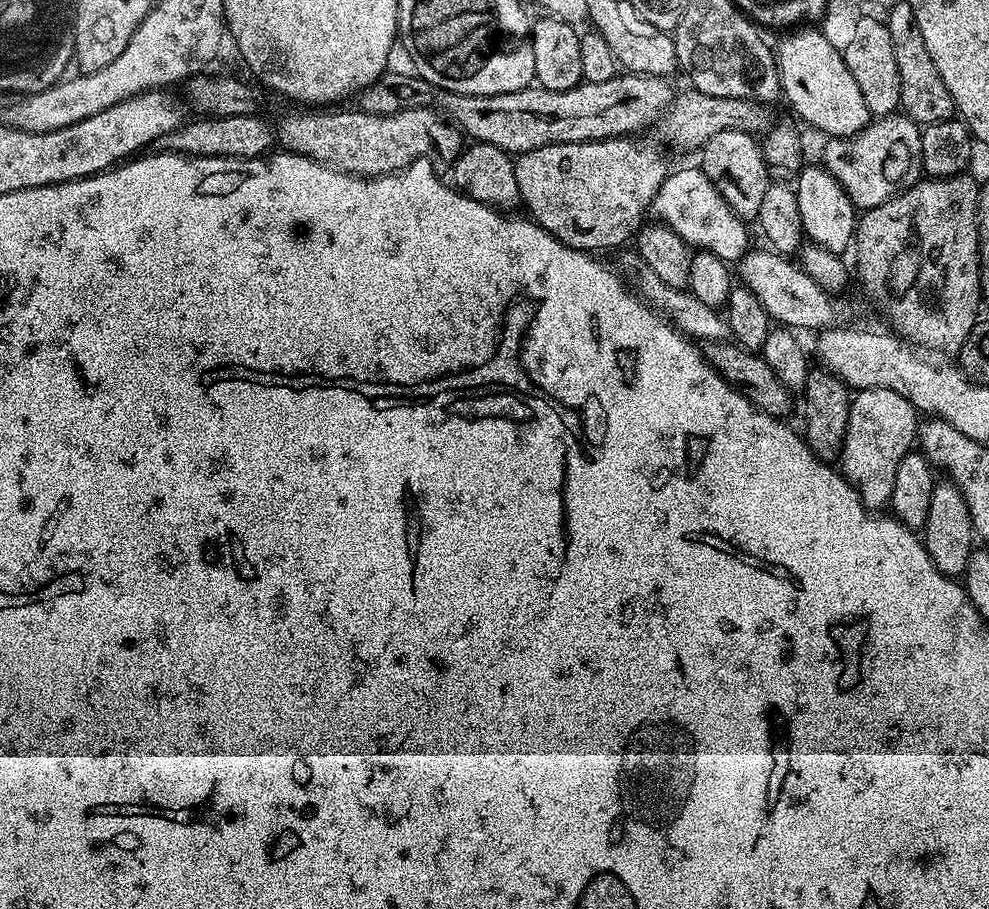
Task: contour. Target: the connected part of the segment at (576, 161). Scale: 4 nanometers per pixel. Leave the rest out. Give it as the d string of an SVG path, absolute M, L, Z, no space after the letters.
M617 138L614 140L589 140L587 144L547 144L546 146L542 146L538 150L530 150L529 152L521 152L519 155L513 159L513 166L514 166L514 175L515 175L515 181L518 182L518 190L520 191L520 198L523 204L523 207L526 208L528 207L528 212L527 215L531 217L531 219L535 220L536 223L540 224L544 229L550 233L551 236L554 238L558 238L565 244L566 246L570 246L571 248L577 248L578 251L580 252L586 252L589 254L596 254L599 253L599 248L616 248L619 249L621 246L619 244L624 244L633 239L635 237L636 233L640 231L642 225L645 223L646 217L644 217L644 212L645 216L646 213L651 209L652 207L652 200L656 197L658 194L658 190L662 186L663 182L665 179L668 177L668 173L670 171L670 165L668 165L668 160L666 157L663 156L662 153L659 152L658 149L655 148L654 145L652 144L647 144L646 141L644 140L638 140L642 138Z

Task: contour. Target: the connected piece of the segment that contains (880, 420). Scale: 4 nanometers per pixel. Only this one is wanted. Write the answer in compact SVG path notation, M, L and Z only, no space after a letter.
M861 388L853 395L844 449L840 452L838 464L843 476L859 492L865 508L884 510L889 507L898 462L902 462L907 452L913 451L917 440L918 413L912 403L902 398L902 394L889 388Z

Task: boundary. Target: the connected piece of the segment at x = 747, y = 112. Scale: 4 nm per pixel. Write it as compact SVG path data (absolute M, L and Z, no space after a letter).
M688 90L685 96L677 95L672 107L666 113L668 120L668 140L676 148L696 148L708 144L714 134L722 130L742 130L753 134L767 134L772 131L778 117L772 113L772 104L761 104L758 100L740 98L718 98Z

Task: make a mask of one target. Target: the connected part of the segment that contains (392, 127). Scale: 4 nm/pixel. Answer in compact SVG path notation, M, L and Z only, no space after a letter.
M415 108L402 110L398 114L379 116L353 110L353 112L326 112L330 110L296 110L290 116L284 116L275 121L274 132L278 137L278 144L283 151L293 152L295 156L305 156L314 162L324 164L339 172L348 172L352 176L390 176L402 172L414 161L431 157L433 161L451 165L462 151L462 133L455 124L448 123L440 113L433 108Z

